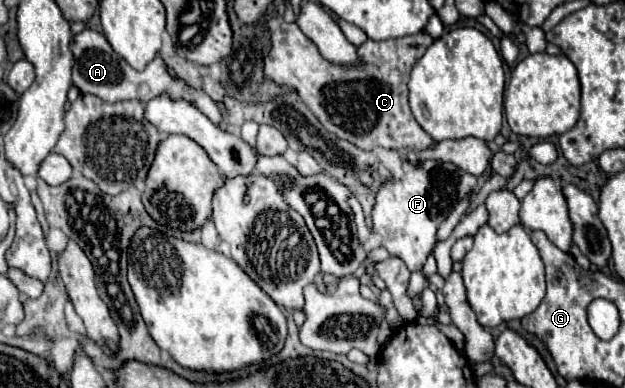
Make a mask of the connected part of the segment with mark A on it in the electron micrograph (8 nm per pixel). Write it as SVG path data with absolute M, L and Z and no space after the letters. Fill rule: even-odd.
M91 29L81 31L79 35L73 37L71 41L71 51L75 55L75 67L73 67L73 85L79 87L81 93L93 93L97 97L101 97L103 101L115 103L115 101L127 101L127 99L139 99L143 103L147 103L153 97L159 97L163 93L167 93L173 101L177 99L185 99L187 103L195 105L203 115L207 115L219 129L227 129L229 125L225 123L221 111L217 109L215 101L201 89L191 87L189 83L185 83L179 77L171 77L167 71L167 63L157 57L155 61L151 61L151 65L147 65L147 69L143 71L135 71L131 69L131 65L127 65L127 61L123 61L113 49L111 45L107 45L107 39Z

